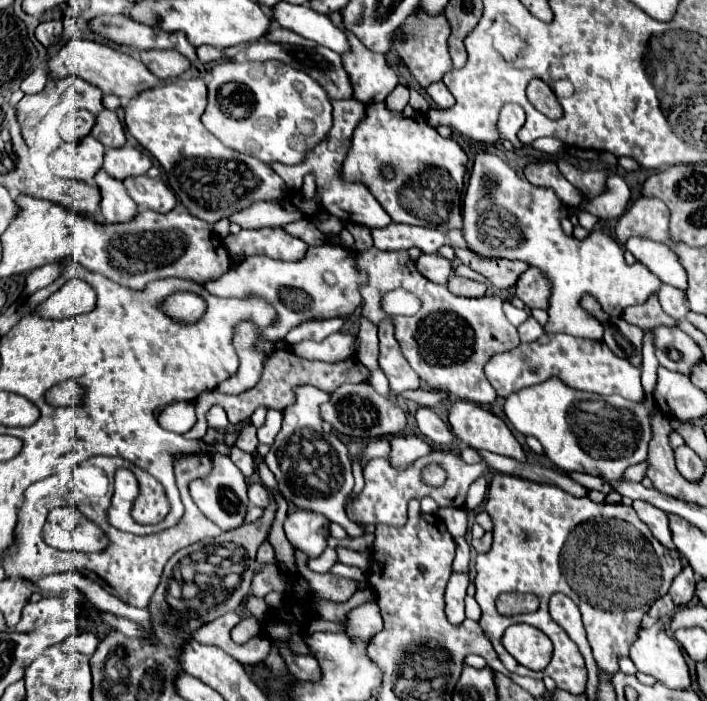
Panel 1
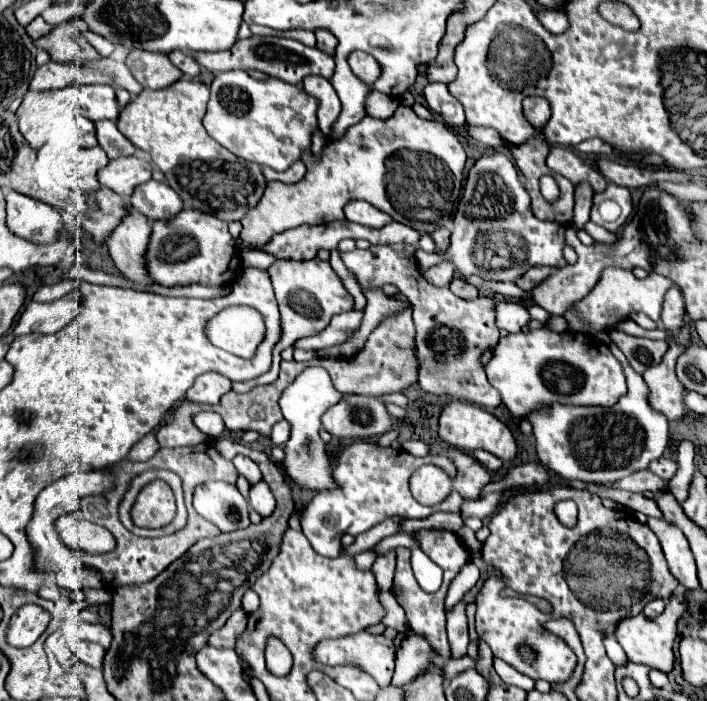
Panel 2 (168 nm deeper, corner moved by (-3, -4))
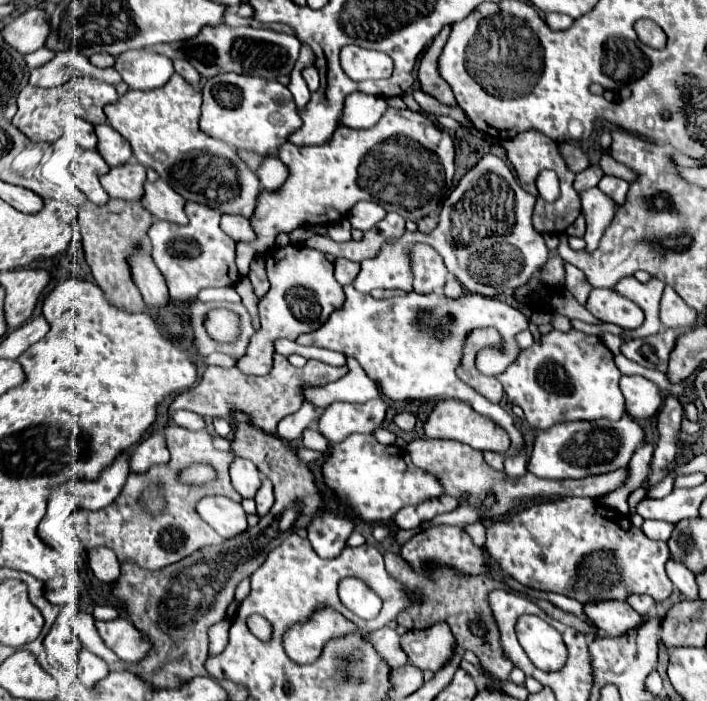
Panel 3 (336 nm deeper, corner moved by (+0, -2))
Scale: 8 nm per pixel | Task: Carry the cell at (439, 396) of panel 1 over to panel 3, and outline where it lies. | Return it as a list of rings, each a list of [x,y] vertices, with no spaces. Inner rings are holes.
[[[347,357],[349,374],[341,380],[329,382],[325,386],[301,386],[303,400],[313,402],[317,410],[325,410],[329,404],[343,400],[343,402],[365,402],[381,398],[381,392],[377,390],[377,382],[373,382],[359,366],[359,362],[353,357]]]

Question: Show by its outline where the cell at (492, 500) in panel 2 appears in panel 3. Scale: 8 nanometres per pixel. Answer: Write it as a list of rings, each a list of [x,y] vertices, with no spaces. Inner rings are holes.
[[[521,454],[519,458],[517,458],[517,456],[507,458],[507,460],[505,460],[505,474],[511,476],[511,478],[525,476],[525,474],[527,474],[527,456]]]

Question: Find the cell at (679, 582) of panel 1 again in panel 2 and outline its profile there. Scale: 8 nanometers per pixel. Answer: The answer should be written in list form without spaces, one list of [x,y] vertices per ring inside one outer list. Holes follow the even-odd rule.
[[[672,596],[666,604],[666,610],[652,618],[652,620],[646,620],[644,614],[638,614],[638,616],[630,616],[630,618],[622,618],[616,626],[616,640],[618,644],[624,648],[626,656],[630,662],[636,662],[636,664],[646,664],[650,668],[656,668],[656,670],[662,670],[662,672],[670,672],[672,670],[672,664],[674,664],[674,652],[672,652],[672,644],[674,644],[674,638],[676,638],[676,622],[678,618],[686,612],[686,606],[680,598]]]

